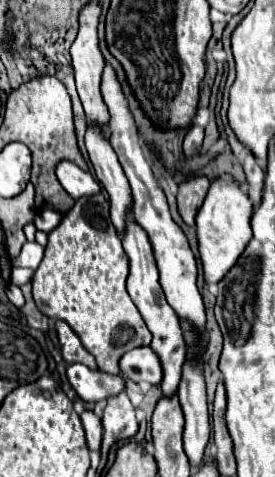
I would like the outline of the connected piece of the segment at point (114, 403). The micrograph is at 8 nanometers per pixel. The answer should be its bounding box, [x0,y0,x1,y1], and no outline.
[101,393,137,461]

